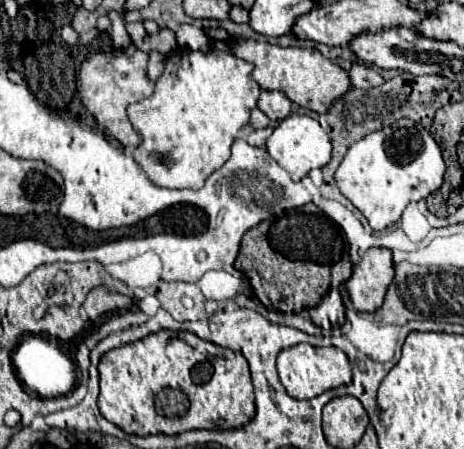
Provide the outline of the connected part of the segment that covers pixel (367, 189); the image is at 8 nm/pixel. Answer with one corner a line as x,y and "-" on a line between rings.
403,119
391,127
369,133
343,157
335,181
339,191
365,215
373,231
395,225
407,203
421,201
443,185
445,161
441,147
423,127

